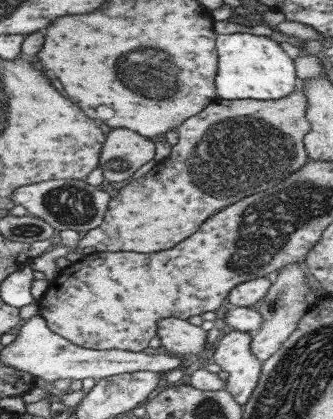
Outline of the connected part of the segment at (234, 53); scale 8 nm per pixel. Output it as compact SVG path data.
M240 32L220 34L220 78L216 78L216 86L220 86L220 98L231 101L243 99L271 101L292 93L298 83L295 62L280 46L280 39L279 36L267 37Z

